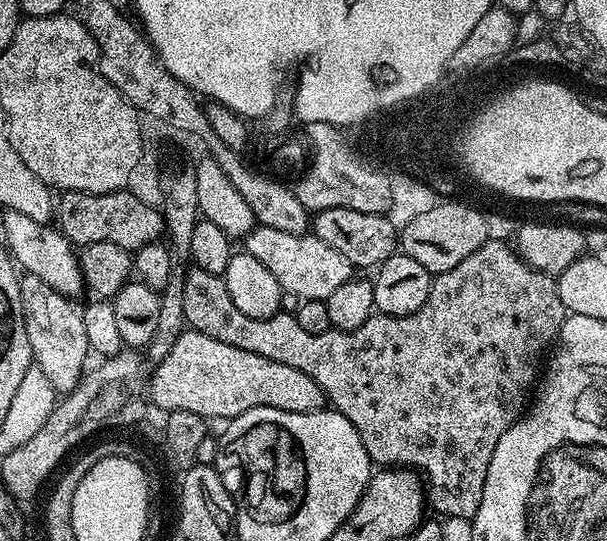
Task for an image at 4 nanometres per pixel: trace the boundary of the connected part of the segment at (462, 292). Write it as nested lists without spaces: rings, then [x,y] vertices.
[[[487,239],[480,250],[468,254],[468,258],[464,258],[464,262],[460,262],[460,266],[452,266],[452,270],[437,273],[430,281],[430,293],[428,298],[424,298],[424,306],[420,306],[420,310],[407,316],[375,314],[368,318],[368,322],[364,322],[364,326],[360,326],[356,330],[348,330],[347,332],[331,330],[324,334],[308,334],[308,330],[303,330],[300,322],[296,322],[294,315],[281,310],[267,320],[248,318],[248,314],[243,314],[236,307],[236,302],[232,302],[232,294],[228,294],[228,286],[223,277],[208,274],[208,270],[200,270],[193,266],[186,269],[186,281],[183,284],[183,314],[186,316],[186,324],[193,331],[208,334],[208,338],[216,338],[216,342],[225,342],[227,346],[236,346],[236,350],[248,350],[248,354],[260,354],[272,362],[284,362],[284,366],[296,366],[296,370],[304,370],[304,374],[308,374],[308,378],[312,378],[312,382],[316,382],[316,386],[320,386],[320,390],[326,395],[329,407],[333,411],[344,414],[344,418],[348,418],[348,422],[352,422],[352,426],[356,426],[356,430],[364,442],[364,450],[368,450],[371,461],[375,465],[387,468],[408,468],[421,474],[425,483],[429,485],[429,507],[431,504],[439,512],[439,514],[437,513],[439,517],[451,516],[452,518],[473,521],[474,515],[480,510],[480,502],[484,498],[484,482],[488,478],[488,466],[494,457],[496,442],[500,442],[500,438],[512,427],[514,421],[523,415],[524,405],[535,387],[534,375],[537,372],[539,375],[540,372],[538,359],[541,358],[542,351],[546,347],[549,349],[555,343],[558,331],[562,329],[562,324],[568,315],[564,302],[560,302],[557,279],[549,272],[536,271],[535,268],[522,261],[521,256],[511,245],[509,248],[504,241],[494,239]]]

